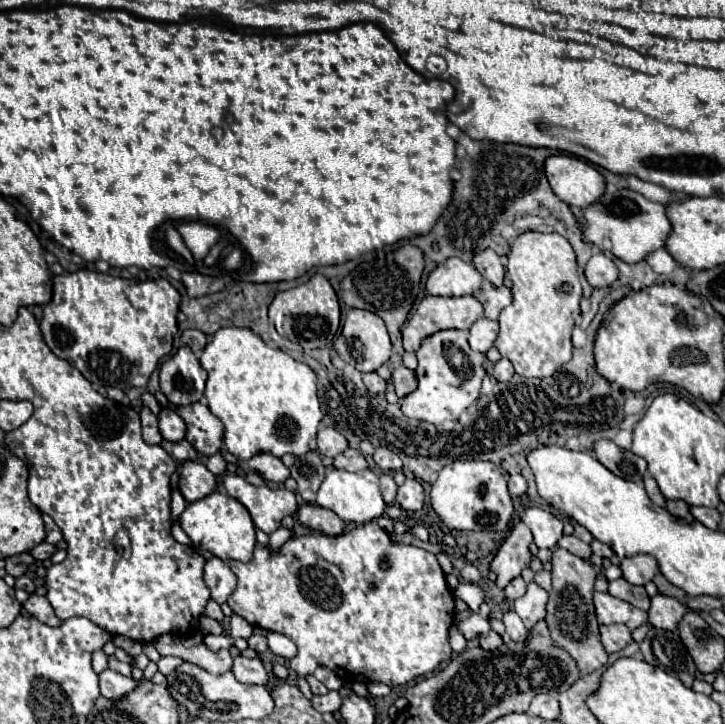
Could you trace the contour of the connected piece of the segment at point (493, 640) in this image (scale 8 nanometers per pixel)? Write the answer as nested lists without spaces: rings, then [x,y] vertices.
[[[489,630],[487,634],[481,634],[479,636],[479,646],[483,648],[483,650],[495,650],[495,648],[499,648],[503,642],[501,642],[501,636],[495,632],[495,630]]]

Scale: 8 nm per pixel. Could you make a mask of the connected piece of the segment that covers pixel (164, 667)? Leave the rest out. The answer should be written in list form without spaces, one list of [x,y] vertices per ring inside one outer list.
[[[167,656],[167,658],[160,658],[159,662],[157,662],[157,666],[159,666],[159,672],[161,674],[171,674],[179,664],[183,664],[183,660],[181,658],[173,658],[173,656]]]

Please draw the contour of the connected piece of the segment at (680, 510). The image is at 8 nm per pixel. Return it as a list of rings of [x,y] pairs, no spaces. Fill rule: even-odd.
[[[669,500],[667,502],[667,510],[675,516],[675,518],[685,518],[689,514],[689,506],[683,500]]]

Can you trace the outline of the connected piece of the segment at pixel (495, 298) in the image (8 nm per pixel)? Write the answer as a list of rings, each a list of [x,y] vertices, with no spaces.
[[[485,284],[483,288],[479,288],[473,296],[483,304],[485,318],[489,318],[489,320],[497,320],[497,316],[501,314],[501,310],[505,306],[509,306],[511,300],[513,300],[509,288],[505,288],[505,286],[495,288],[491,284]]]

